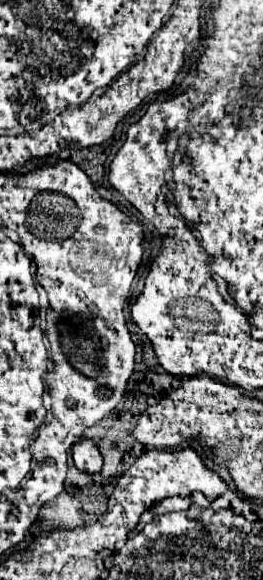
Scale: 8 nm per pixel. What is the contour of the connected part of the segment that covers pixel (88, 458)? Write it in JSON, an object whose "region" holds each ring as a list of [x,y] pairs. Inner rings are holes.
{"region":[[[79,440],[73,446],[73,462],[77,470],[85,474],[97,474],[103,468],[103,458],[93,440]]]}

